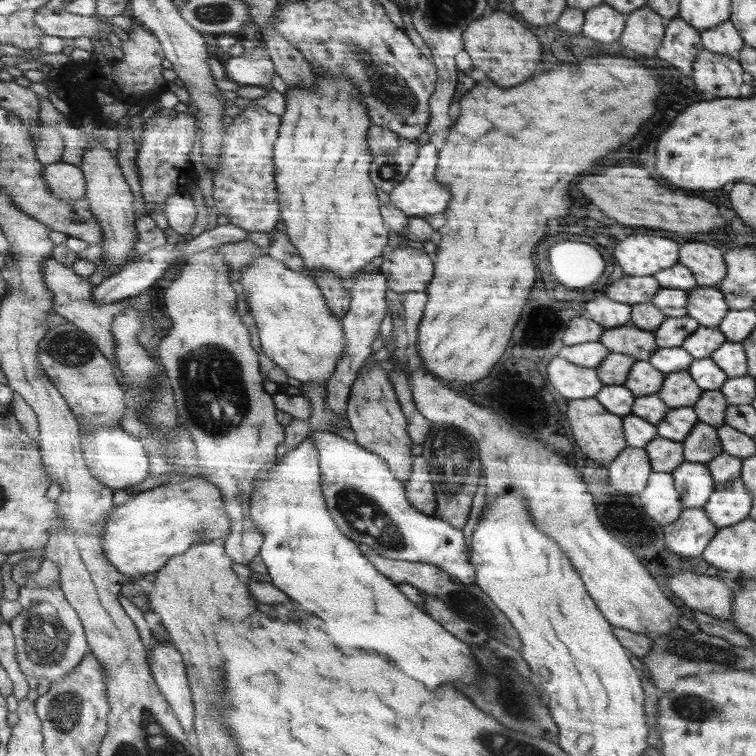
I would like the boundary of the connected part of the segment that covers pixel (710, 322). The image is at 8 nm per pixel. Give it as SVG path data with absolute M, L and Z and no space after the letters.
M694 287L690 292L690 314L700 325L716 327L729 312L725 295L716 287Z

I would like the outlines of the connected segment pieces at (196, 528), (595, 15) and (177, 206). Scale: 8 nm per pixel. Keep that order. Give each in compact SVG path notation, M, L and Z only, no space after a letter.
M184 480L162 484L153 490L136 494L132 501L115 506L106 518L103 534L104 555L122 574L142 578L166 566L168 558L186 552L204 536L229 536L229 516L221 492L208 480Z
M603 3L585 12L581 32L584 36L592 38L592 40L612 44L612 42L616 42L620 38L622 30L624 30L624 20L626 20L624 14Z
M176 193L173 196L166 199L166 208L164 208L168 226L182 238L190 237L190 228L196 220L196 208L194 208L192 195L178 196Z

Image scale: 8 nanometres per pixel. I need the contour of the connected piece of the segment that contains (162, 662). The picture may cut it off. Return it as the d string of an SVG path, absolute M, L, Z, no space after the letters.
M171 640L170 642L157 642L149 657L154 678L157 679L162 693L166 695L170 708L174 706L172 710L176 710L182 730L188 736L194 730L194 708L192 708L191 690L180 651L171 643Z

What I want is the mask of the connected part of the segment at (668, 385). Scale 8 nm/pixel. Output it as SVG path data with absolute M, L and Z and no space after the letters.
M684 370L673 372L670 378L665 378L665 384L657 395L670 409L677 409L693 407L700 400L703 392L688 370Z

